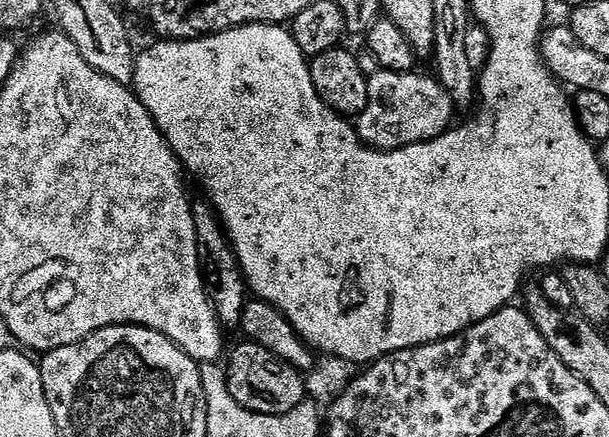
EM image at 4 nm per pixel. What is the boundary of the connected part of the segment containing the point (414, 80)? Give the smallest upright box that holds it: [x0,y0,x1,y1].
[356,71,456,152]

